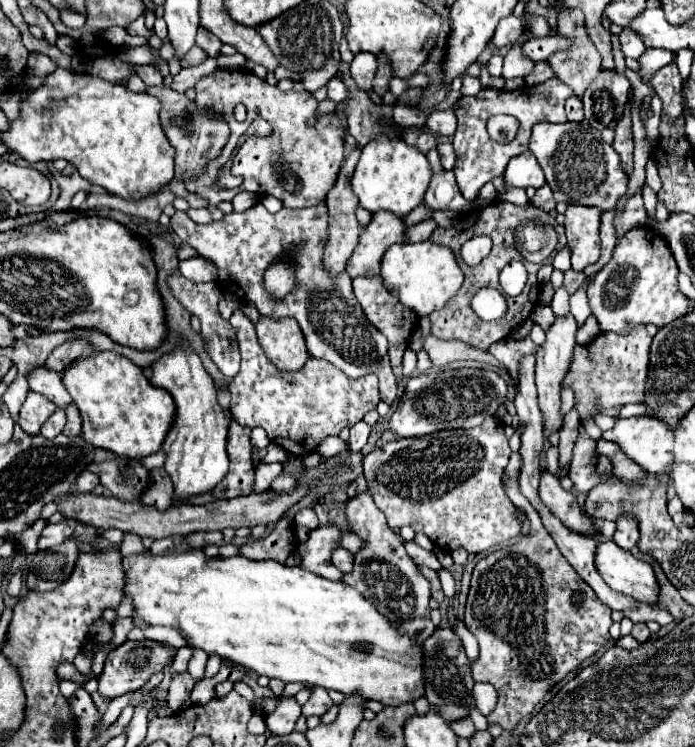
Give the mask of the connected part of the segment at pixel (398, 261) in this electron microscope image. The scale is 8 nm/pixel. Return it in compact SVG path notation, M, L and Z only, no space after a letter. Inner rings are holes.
M431 241L423 243L397 243L385 251L381 261L381 277L383 285L391 289L391 293L409 309L413 309L419 317L427 317L429 313L443 309L451 297L463 285L463 271L455 261L455 255L449 247L435 245Z

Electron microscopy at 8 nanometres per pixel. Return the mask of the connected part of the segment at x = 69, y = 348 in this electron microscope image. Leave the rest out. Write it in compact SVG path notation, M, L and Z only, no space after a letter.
M89 339L65 341L57 349L53 349L53 353L47 359L47 367L57 371L57 373L61 373L71 361L75 361L79 357L85 357L91 351L93 351L93 345L89 345Z

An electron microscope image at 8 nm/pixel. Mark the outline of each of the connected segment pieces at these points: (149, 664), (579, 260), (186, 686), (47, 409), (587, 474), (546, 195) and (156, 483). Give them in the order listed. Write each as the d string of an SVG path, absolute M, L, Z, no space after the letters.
M143 639L143 641L125 641L123 645L115 647L107 655L103 673L99 675L99 693L113 699L113 697L125 695L129 691L137 691L147 683L147 679L151 675L161 673L165 669L165 665L171 663L171 657L173 657L173 653L167 651L157 641L147 641L147 639Z
M567 205L565 233L571 247L571 263L575 271L583 271L587 265L599 259L601 241L597 237L601 211L583 205Z
M181 673L179 677L175 677L171 681L171 687L169 687L169 697L167 697L167 707L177 713L181 711L183 707L189 707L191 705L191 689L193 689L195 681L191 679L189 673Z
M29 393L29 397L25 399L25 403L21 405L19 411L19 425L27 431L37 435L41 425L49 419L49 415L57 409L57 405L53 405L47 397L41 397L41 393Z
M587 433L579 435L579 439L575 441L573 461L569 467L569 479L573 481L573 489L577 493L589 493L597 483L595 467L589 461L591 451L595 451L595 441Z
M543 185L543 187L539 187L537 189L537 193L535 193L535 197L531 199L531 205L533 207L537 207L537 209L541 209L541 211L551 211L551 209L555 209L555 199L553 199L553 195L551 195L551 189L549 189L549 185Z
M153 469L151 477L153 477L153 483L151 483L149 491L143 493L141 503L143 505L153 505L159 511L163 511L163 509L173 505L173 483L171 483L171 477L165 473L165 469Z

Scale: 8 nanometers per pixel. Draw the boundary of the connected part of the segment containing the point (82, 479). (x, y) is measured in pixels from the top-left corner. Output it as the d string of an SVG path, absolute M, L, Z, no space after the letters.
M83 471L83 473L79 475L79 479L77 479L75 489L81 491L81 493L89 493L97 483L99 483L99 477L97 477L95 473L91 473L91 471Z

